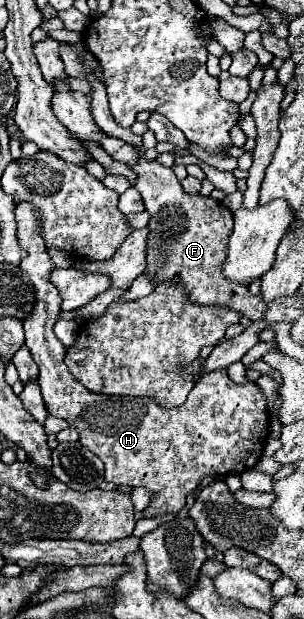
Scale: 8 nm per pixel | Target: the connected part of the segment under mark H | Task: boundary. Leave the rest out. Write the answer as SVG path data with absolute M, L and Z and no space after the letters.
M20 202L16 206L16 224L20 246L28 250L28 256L20 262L20 270L30 276L38 298L34 314L24 322L24 330L26 348L40 368L38 384L42 398L52 416L80 430L80 444L104 462L106 482L148 488L156 498L146 510L146 516L158 516L180 512L186 504L186 496L198 488L202 478L210 474L242 474L254 468L270 434L268 402L256 382L234 384L226 370L212 370L196 380L182 408L162 410L150 402L150 398L90 394L72 378L64 364L66 348L54 334L54 324L62 312L62 298L58 288L50 282L50 274L56 266L42 238L42 216L30 202Z

